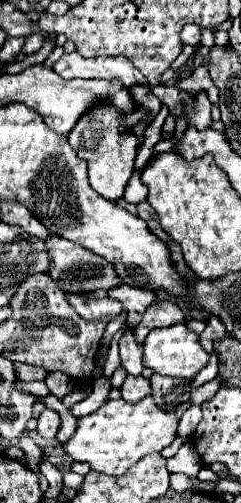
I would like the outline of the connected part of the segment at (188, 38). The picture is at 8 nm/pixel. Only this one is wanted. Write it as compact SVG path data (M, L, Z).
M195 24L185 26L183 32L181 32L181 40L183 40L185 44L199 44L199 42L201 42L201 28L195 26Z

